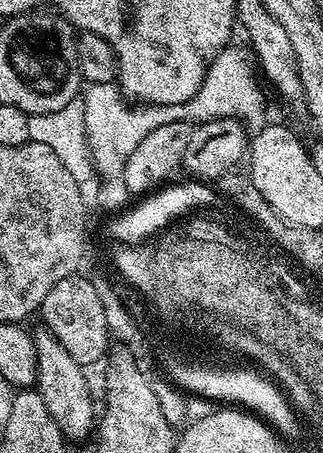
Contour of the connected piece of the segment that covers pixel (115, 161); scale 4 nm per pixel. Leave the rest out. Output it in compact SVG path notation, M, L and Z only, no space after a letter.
M232 48L221 50L220 55L209 64L206 76L202 80L202 88L198 88L198 92L182 104L133 105L120 93L119 85L110 82L91 83L82 94L85 106L85 136L88 141L89 156L100 178L119 179L126 168L126 160L130 152L134 152L134 148L142 144L143 138L150 136L150 132L154 132L154 128L162 128L162 124L175 122L199 124L210 120L237 118L248 128L259 128L265 125L264 90L260 87L261 79L258 77L257 67L249 51L244 50L238 51L237 54L232 51Z

